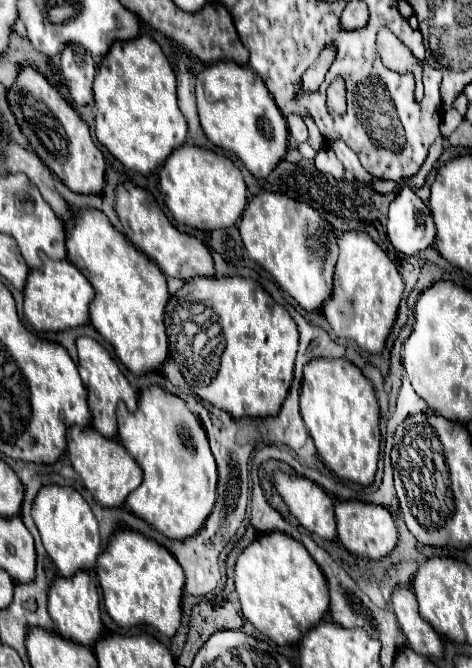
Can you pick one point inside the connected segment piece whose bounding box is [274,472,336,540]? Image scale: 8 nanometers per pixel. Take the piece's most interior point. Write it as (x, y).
(308, 503)

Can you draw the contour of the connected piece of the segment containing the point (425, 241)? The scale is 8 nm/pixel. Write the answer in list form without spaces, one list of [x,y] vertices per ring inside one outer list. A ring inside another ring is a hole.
[[[402,188],[388,208],[386,234],[396,252],[414,256],[434,242],[434,222],[428,206],[410,190]]]

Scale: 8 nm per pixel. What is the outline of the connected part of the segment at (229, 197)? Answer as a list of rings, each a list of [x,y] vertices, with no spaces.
[[[180,146],[166,158],[160,168],[160,192],[176,222],[200,230],[234,226],[248,202],[244,178],[232,160],[200,146]]]

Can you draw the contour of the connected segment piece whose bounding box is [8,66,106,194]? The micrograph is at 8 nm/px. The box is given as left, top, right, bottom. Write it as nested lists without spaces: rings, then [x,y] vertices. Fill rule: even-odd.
[[[24,66],[16,84],[8,92],[8,102],[14,116],[40,160],[72,190],[80,194],[100,194],[104,188],[106,162],[100,148],[90,136],[88,124],[76,114],[76,110],[58,94],[56,88],[32,66]]]

